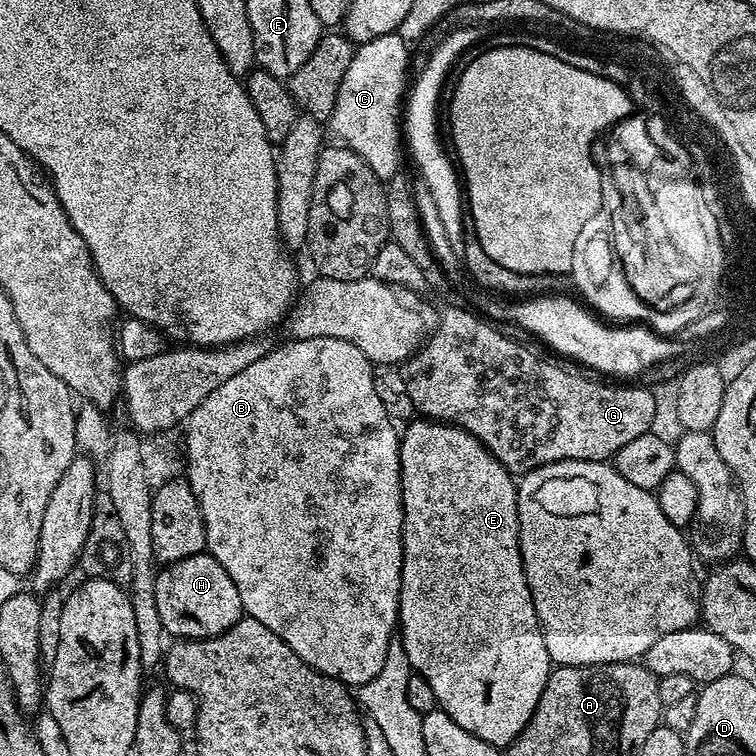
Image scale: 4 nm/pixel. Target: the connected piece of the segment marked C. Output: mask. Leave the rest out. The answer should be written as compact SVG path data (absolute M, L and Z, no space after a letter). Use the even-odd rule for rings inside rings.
M391 32L390 34L382 34L382 38L374 38L370 42L366 42L365 44L359 45L359 47L357 47L355 49L355 51L353 51L353 53L352 53L352 61L350 62L350 70L346 70L346 78L342 78L342 86L340 86L338 88L338 98L334 102L334 110L332 111L332 116L326 122L327 127L330 129L330 132L331 132L330 127L332 127L333 134L336 135L338 139L340 139L337 141L339 141L339 143L341 145L343 145L343 147L349 148L350 150L354 150L354 154L358 154L360 157L362 157L362 159L364 159L364 161L366 162L366 166L370 166L370 170L374 170L374 174L382 182L387 182L387 181L391 180L392 177L396 175L398 169L401 167L401 164L400 164L400 144L401 144L401 148L402 148L402 101L405 99L405 96L406 96L406 83L404 84L404 79L406 79L408 76L408 48L409 48L409 45L396 32Z

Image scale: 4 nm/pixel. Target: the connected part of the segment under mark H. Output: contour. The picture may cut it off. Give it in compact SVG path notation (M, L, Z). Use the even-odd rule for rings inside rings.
M207 551L161 567L156 573L156 596L163 631L176 640L209 640L211 636L220 636L224 632L229 632L234 625L241 623L245 615L238 586L234 586L230 574L226 574L223 566Z

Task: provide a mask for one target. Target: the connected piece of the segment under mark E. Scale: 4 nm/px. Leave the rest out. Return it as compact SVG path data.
M416 418L416 421L414 421L405 432L403 429L402 435L400 436L400 485L402 486L402 506L404 507L404 557L402 558L402 582L400 583L399 639L404 641L406 654L412 663L413 673L422 678L426 678L430 682L430 686L434 686L434 698L436 699L437 705L439 705L447 716L454 718L454 722L458 722L458 726L462 726L462 730L470 730L470 734L474 734L478 738L482 738L491 744L507 746L511 744L518 733L527 726L528 720L534 714L534 710L538 706L538 698L542 698L542 690L546 686L548 675L552 673L554 667L550 654L546 650L544 635L542 634L540 623L536 617L534 598L530 594L530 586L526 582L524 563L522 562L522 554L520 553L520 527L518 526L518 506L516 505L517 481L514 479L513 473L507 472L502 466L502 462L498 462L498 458L491 456L486 450L486 446L482 446L482 442L478 442L478 438L474 438L466 430L455 428L453 424L442 424L427 418Z

